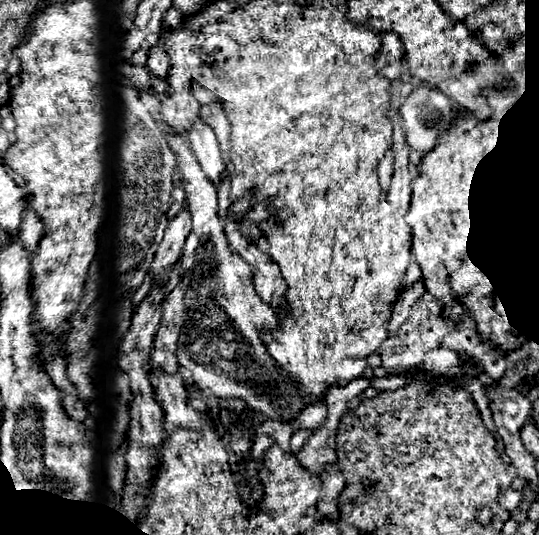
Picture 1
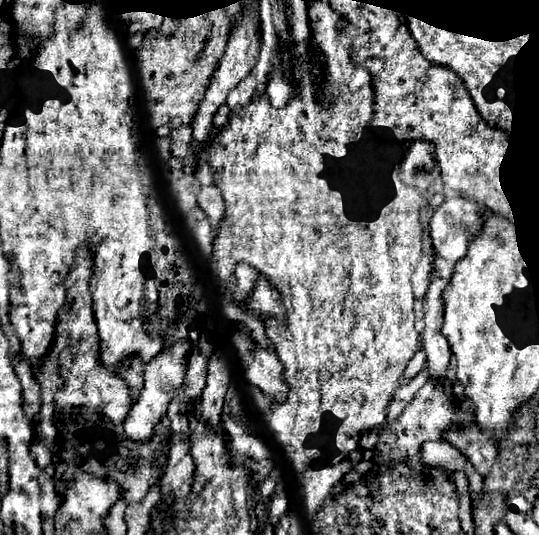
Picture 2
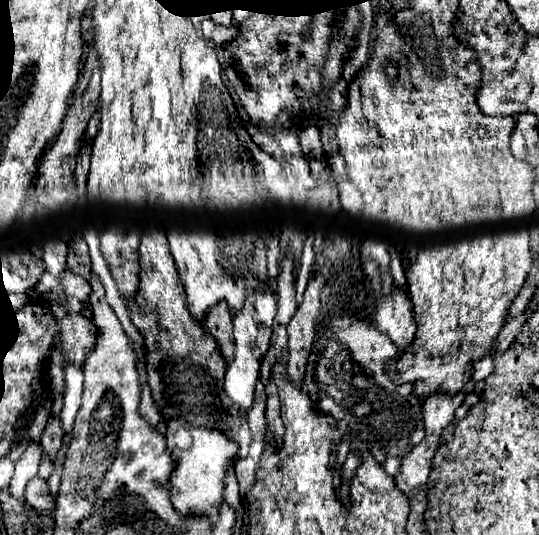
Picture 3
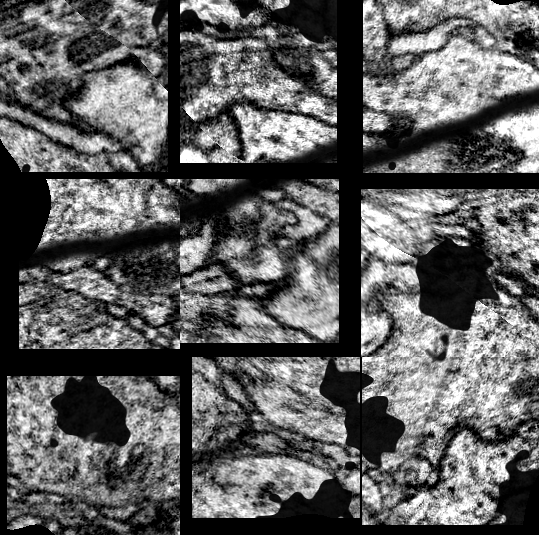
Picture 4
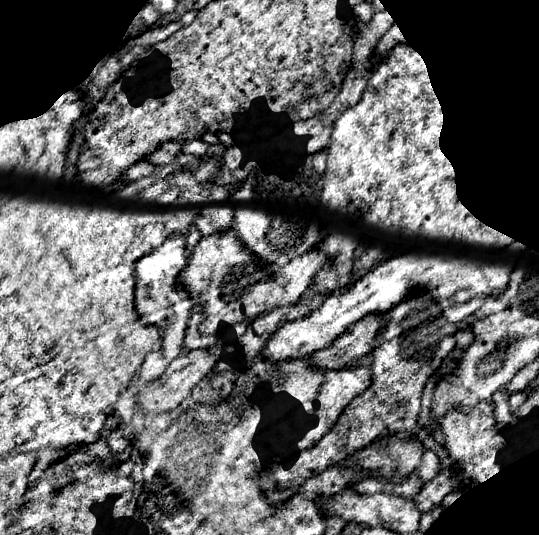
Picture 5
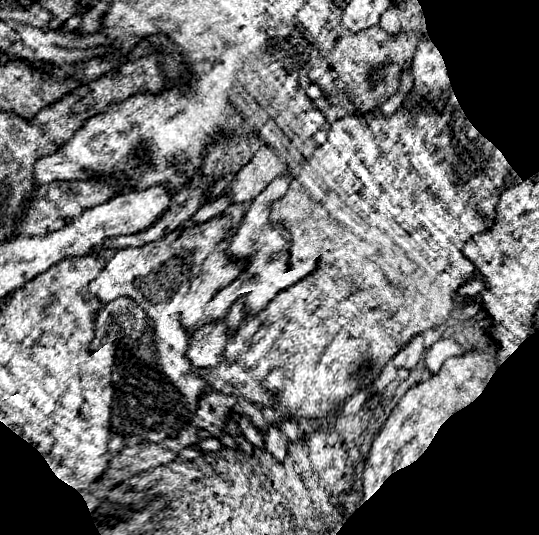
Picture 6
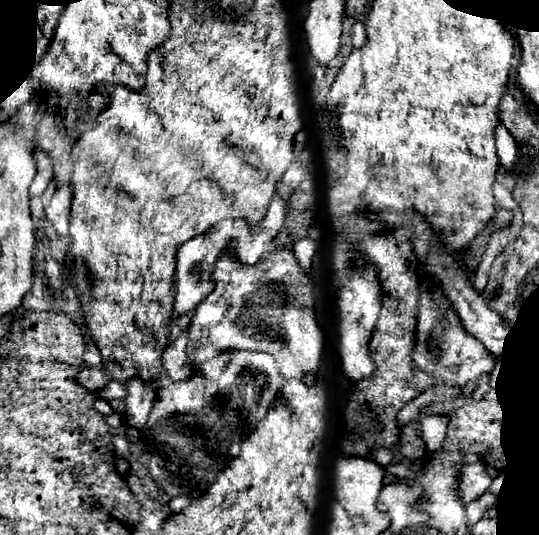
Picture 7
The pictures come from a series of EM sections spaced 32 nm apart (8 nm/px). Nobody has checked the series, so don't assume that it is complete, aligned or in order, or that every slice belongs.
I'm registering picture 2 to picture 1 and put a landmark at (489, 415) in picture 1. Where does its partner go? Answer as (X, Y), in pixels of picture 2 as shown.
(466, 513)

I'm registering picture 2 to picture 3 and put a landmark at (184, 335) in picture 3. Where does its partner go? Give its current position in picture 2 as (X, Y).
(86, 383)

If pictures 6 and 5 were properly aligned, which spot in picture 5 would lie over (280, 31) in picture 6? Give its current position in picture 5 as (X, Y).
(168, 523)

